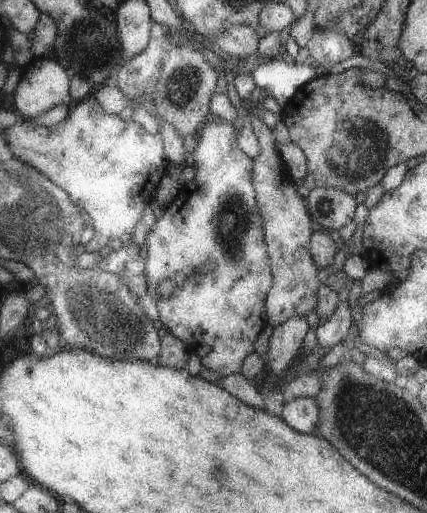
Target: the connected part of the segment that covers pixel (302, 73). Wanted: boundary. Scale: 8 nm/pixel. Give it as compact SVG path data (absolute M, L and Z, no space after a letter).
M280 57L272 60L261 60L254 68L253 80L259 89L270 92L284 110L290 98L294 98L300 88L317 77L315 67L309 64L297 64L283 61Z

